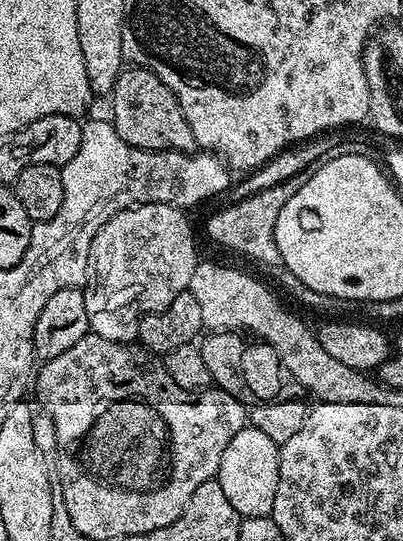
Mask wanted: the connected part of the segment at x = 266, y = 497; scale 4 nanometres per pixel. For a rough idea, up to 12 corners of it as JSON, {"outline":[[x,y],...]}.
{"outline":[[246,424],[216,480],[242,519],[270,517],[278,442]]}

